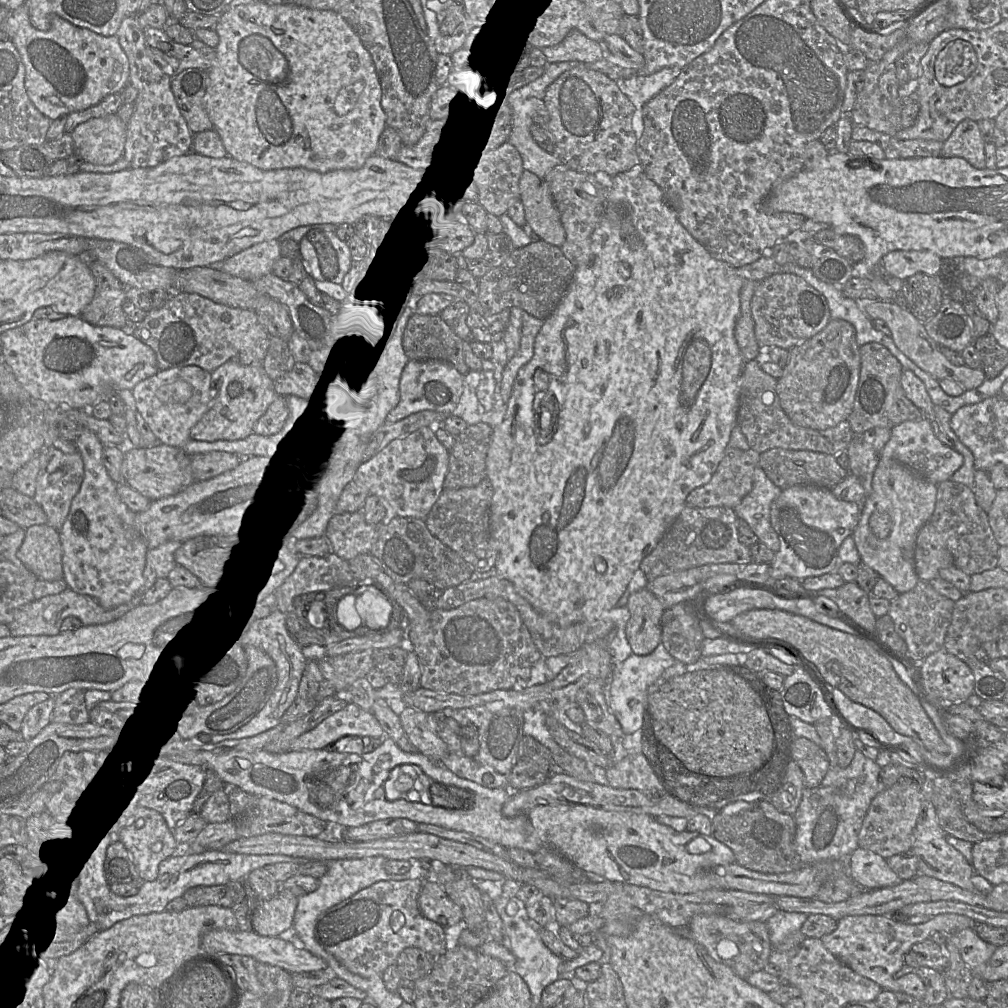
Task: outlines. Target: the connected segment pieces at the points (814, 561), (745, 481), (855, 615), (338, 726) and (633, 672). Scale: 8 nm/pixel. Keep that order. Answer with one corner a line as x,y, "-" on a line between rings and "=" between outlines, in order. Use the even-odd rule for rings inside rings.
792,486
782,490
770,507
770,523
779,537
780,549
770,563
771,581
762,584
775,589
773,582
785,577
802,581
834,572
839,547
854,532
860,513
859,503
840,500
831,489
=
728,446
711,480
690,492
686,506
734,509
753,488
759,456
751,449
742,451
=
845,582
835,589
814,592
815,597
826,597
822,601
834,611
867,632
875,632
877,617
871,610
871,594
861,589
856,582
=
348,703
343,709
324,719
312,730
300,735
290,746
291,751
330,748
343,737
385,737
384,731
369,712
355,703
=
660,643
650,654
636,655
632,653
622,665
614,665
612,667
608,707
616,717
625,735
632,734
642,727
644,713
647,710
649,687
653,686
663,672
675,662
676,660

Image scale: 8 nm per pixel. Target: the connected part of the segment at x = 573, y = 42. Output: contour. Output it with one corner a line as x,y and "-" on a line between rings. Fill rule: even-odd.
572,30
559,44
541,49
545,63
577,62
600,65
604,58
602,42
589,39
578,30

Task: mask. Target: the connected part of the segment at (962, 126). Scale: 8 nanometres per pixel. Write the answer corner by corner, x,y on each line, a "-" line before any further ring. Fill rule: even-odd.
963,120
953,130
949,138
943,143
940,156
944,158
960,157
965,159
976,169
985,166
985,141
978,123
973,120

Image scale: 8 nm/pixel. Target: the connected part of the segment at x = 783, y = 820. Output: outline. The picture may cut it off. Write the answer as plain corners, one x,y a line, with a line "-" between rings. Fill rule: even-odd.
768,799
753,802
753,807
736,815
711,813
712,836
729,847
736,863
761,873
778,874
802,867
794,840
796,823
792,815
778,811

